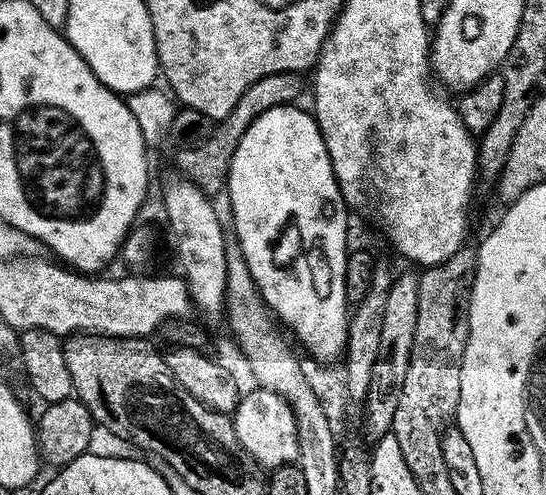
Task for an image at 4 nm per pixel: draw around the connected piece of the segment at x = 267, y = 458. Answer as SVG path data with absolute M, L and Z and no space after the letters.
M256 387L240 399L236 406L233 419L239 444L264 469L280 468L283 464L294 464L298 452L298 422L295 410L286 398L278 396L269 389Z

